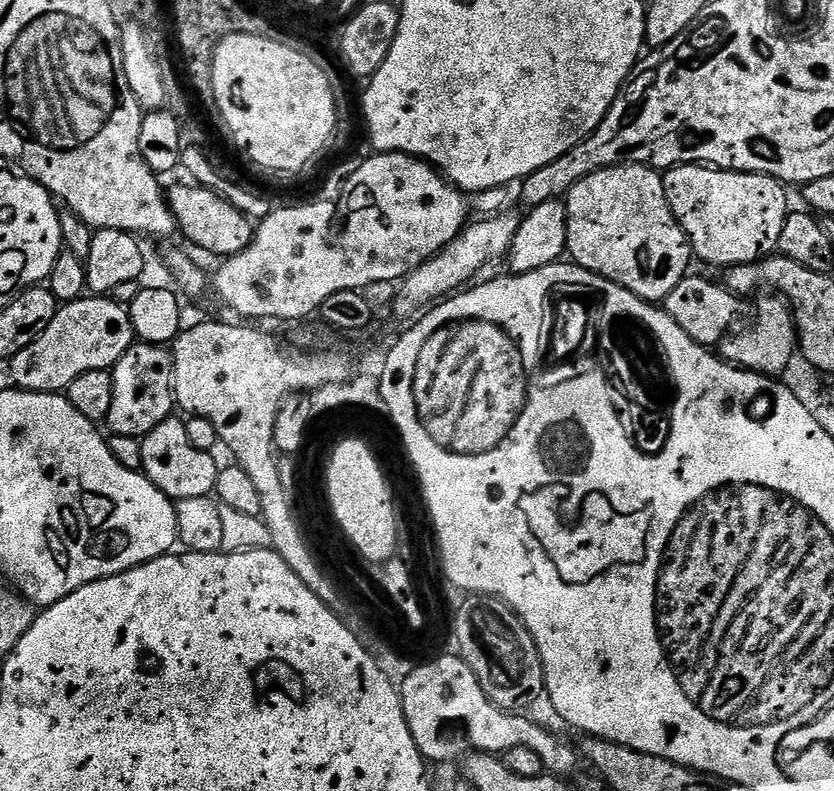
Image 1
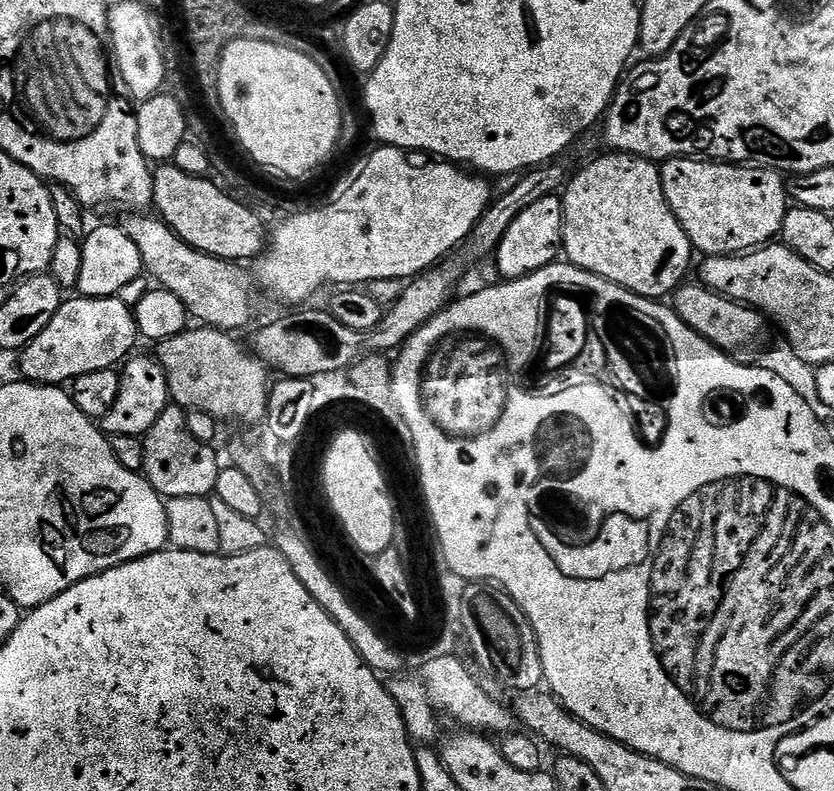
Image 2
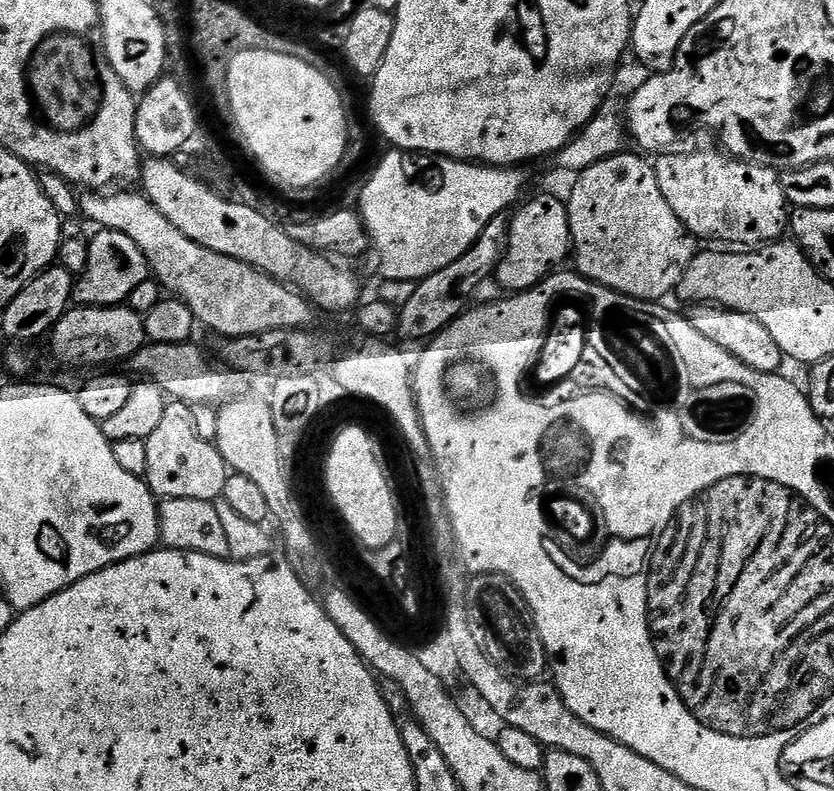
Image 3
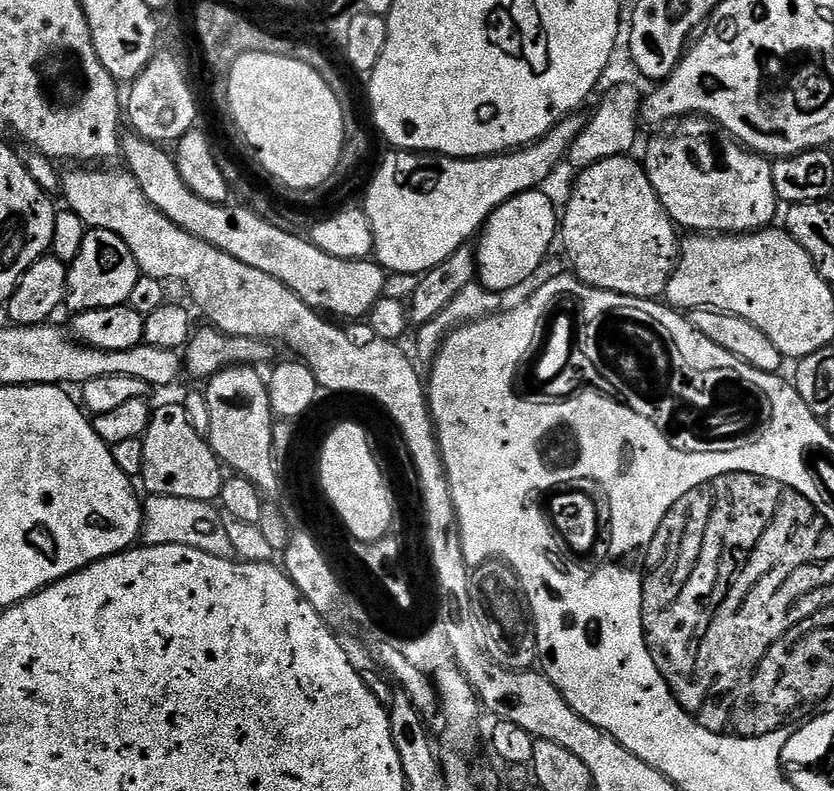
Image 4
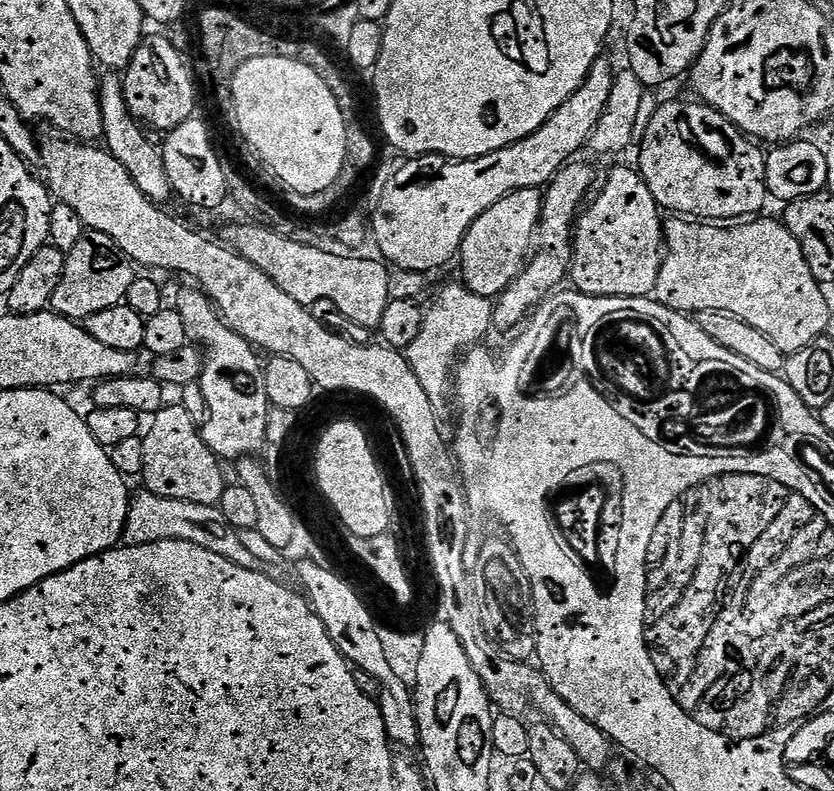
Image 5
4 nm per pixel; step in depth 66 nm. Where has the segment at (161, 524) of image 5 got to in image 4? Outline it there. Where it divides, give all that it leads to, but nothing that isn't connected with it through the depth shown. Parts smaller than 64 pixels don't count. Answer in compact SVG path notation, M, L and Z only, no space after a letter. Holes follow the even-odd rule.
M149 495L147 499L142 504L144 509L142 540L145 545L190 546L194 550L214 554L218 558L233 559L232 536L224 529L225 521L222 519L221 509L215 503L173 496Z

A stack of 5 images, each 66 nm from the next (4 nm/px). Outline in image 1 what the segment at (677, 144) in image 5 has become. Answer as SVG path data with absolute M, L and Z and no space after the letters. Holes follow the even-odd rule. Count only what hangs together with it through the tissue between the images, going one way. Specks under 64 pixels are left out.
M697 162L669 168L663 173L663 178L672 213L687 234L697 261L705 260L708 264L717 264L721 270L727 270L735 264L755 264L777 251L790 205L789 189L774 177L760 172L730 172L726 168L713 168Z

